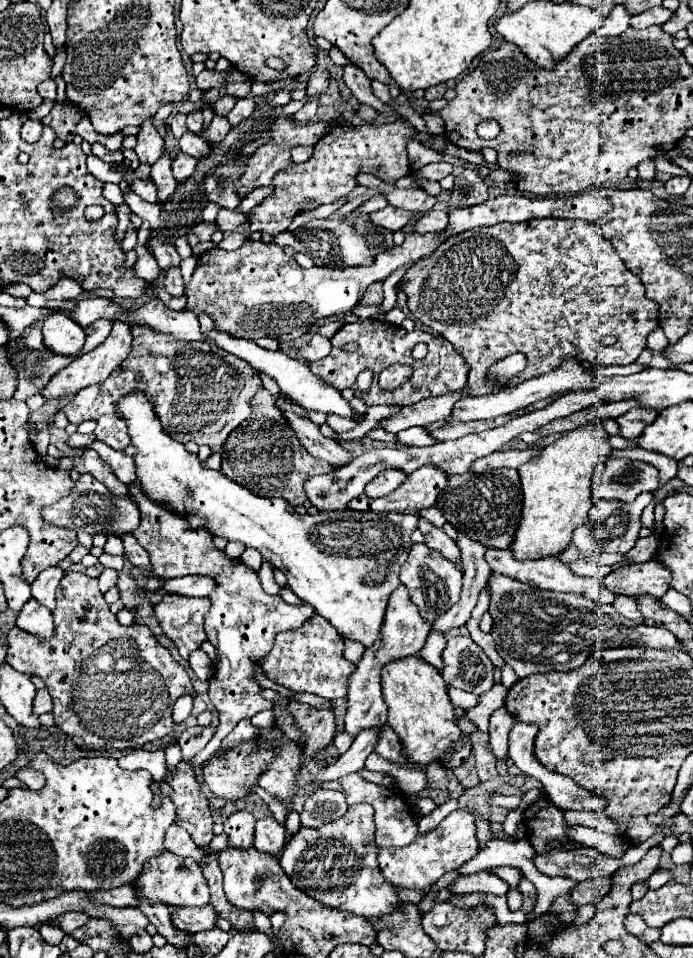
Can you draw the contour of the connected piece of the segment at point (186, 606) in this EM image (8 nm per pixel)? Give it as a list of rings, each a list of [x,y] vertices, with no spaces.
[[[175,593],[163,595],[157,603],[155,615],[163,627],[163,633],[173,639],[183,659],[207,641],[203,619],[209,613],[209,607],[209,597],[183,597]]]

